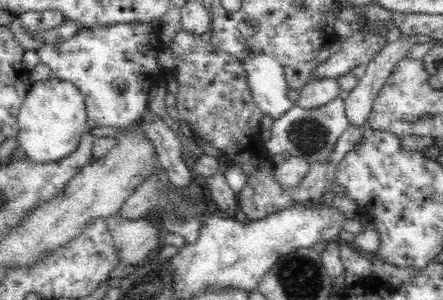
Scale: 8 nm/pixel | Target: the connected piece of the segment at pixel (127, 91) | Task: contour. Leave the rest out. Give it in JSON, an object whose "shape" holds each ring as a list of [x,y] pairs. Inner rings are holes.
{"shape":[[[128,22],[106,27],[78,29],[77,34],[59,44],[43,43],[38,48],[38,57],[43,65],[51,69],[53,77],[71,81],[85,99],[87,126],[112,126],[117,129],[130,129],[137,124],[139,116],[147,108],[147,96],[155,84],[163,83],[172,70],[161,67],[155,57],[164,47],[159,41],[157,26],[151,23]]]}

